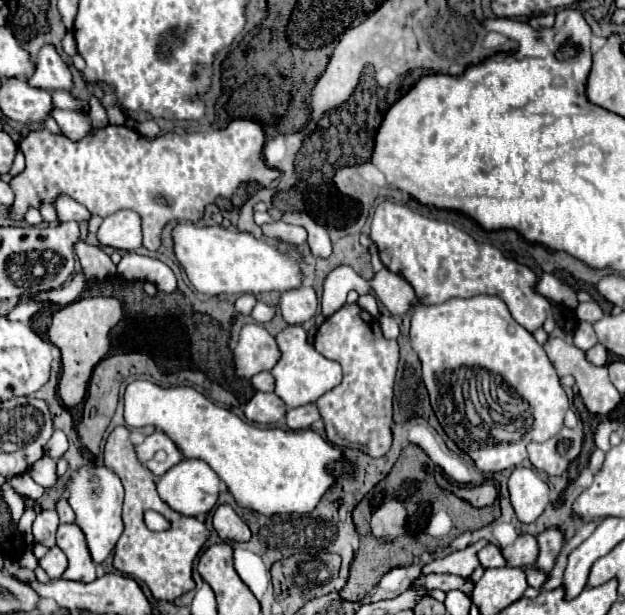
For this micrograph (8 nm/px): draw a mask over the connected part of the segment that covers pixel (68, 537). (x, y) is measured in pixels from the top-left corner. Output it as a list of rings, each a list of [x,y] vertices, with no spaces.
[[[60,523],[58,527],[58,547],[68,557],[68,567],[62,573],[62,579],[70,581],[94,581],[96,579],[96,565],[92,563],[90,551],[86,547],[86,539],[78,525]]]

